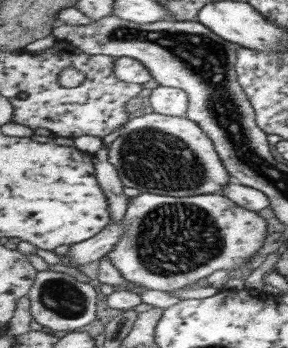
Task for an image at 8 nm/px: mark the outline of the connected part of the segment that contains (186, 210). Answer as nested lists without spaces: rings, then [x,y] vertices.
[[[141,192],[129,198],[129,208],[124,218],[127,230],[123,238],[108,254],[115,268],[130,282],[151,290],[178,291],[206,279],[217,270],[239,270],[265,248],[265,216],[235,203],[222,192],[199,196],[170,197]]]

